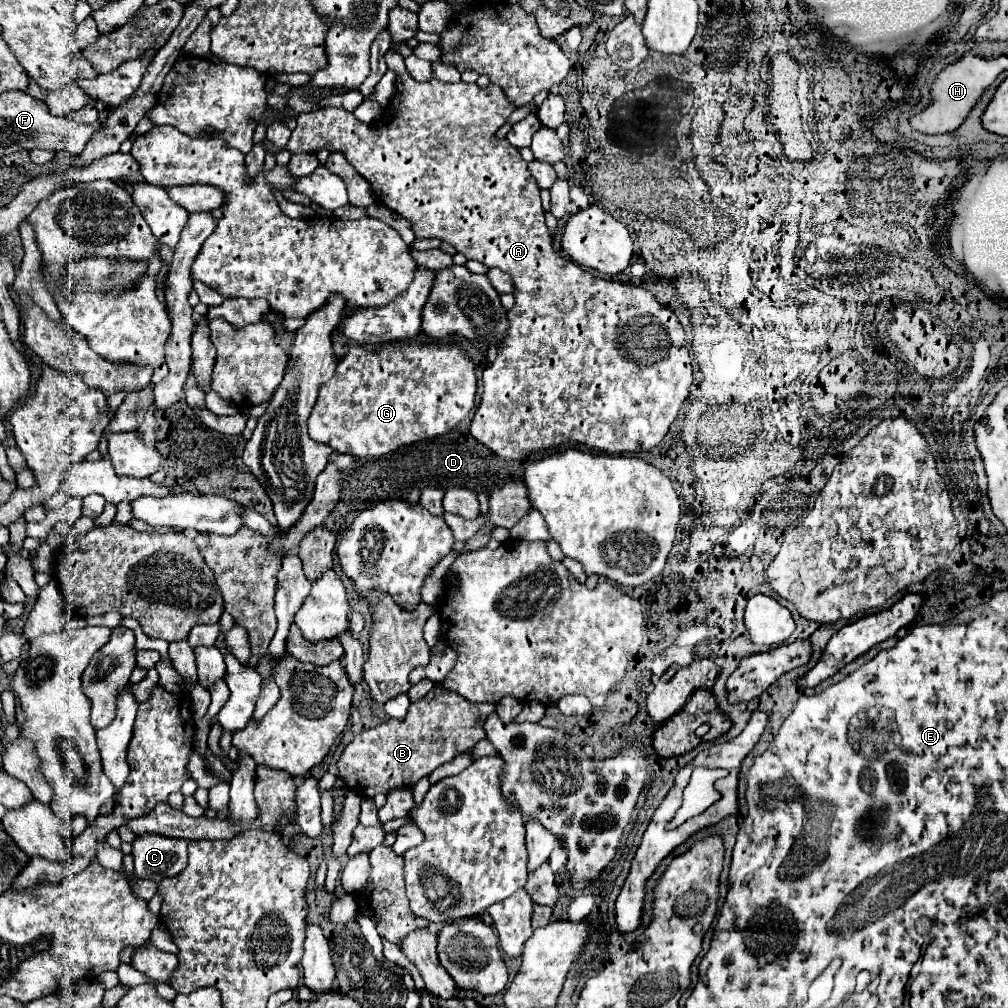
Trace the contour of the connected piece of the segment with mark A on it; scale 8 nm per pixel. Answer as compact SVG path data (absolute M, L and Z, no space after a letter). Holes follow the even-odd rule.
M390 50L386 52L386 64L390 70L397 74L395 85L395 95L390 106L389 112L384 114L384 120L378 120L374 124L362 124L352 112L343 108L322 107L309 113L302 113L297 118L297 126L292 132L292 138L286 144L286 150L290 154L302 154L302 152L320 152L320 150L330 150L330 152L342 152L346 160L354 166L354 170L364 176L378 202L390 208L392 212L400 214L406 218L414 230L416 238L440 238L444 242L450 242L460 254L464 254L468 260L478 260L486 264L488 268L500 268L502 272L508 272L514 280L516 286L516 306L508 312L510 320L510 330L508 338L504 340L500 354L484 370L482 378L482 398L480 406L472 418L470 424L470 434L482 442L486 448L490 448L494 454L498 454L504 460L526 460L528 454L542 452L548 448L562 448L566 444L584 444L588 448L596 448L606 454L622 454L622 452L646 452L662 442L666 436L670 424L678 418L678 412L684 404L684 400L690 396L690 386L692 386L692 358L688 354L688 342L684 328L680 326L676 314L662 306L648 290L640 286L630 286L622 282L608 282L602 278L592 276L590 270L574 264L568 258L562 258L554 246L552 246L552 236L548 234L548 228L544 224L544 212L540 204L540 190L536 186L536 180L528 172L528 164L522 160L520 150L514 148L506 138L496 138L496 132L502 124L508 122L508 116L516 110L514 104L506 98L506 94L496 86L488 84L486 88L480 88L478 84L466 84L466 82L440 82L440 80L430 80L430 82L415 81L406 70L404 58ZM634 324L634 332L620 332L622 328L628 328Z

